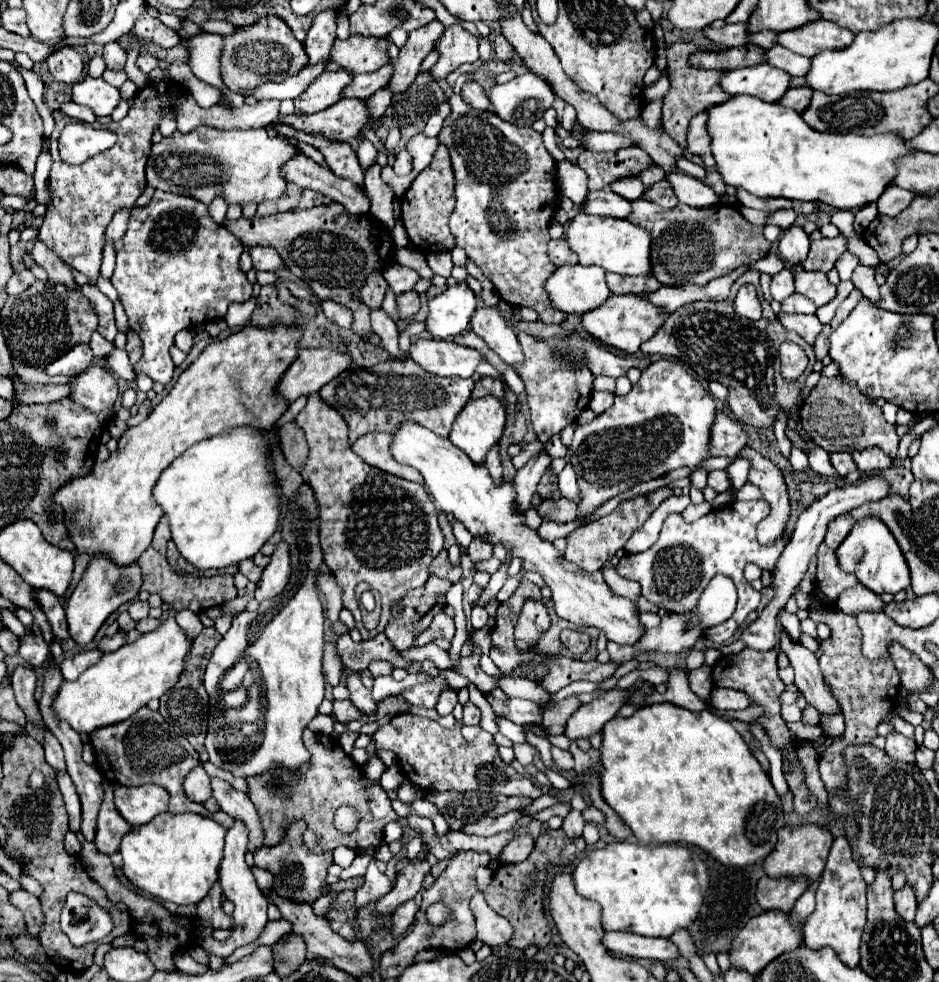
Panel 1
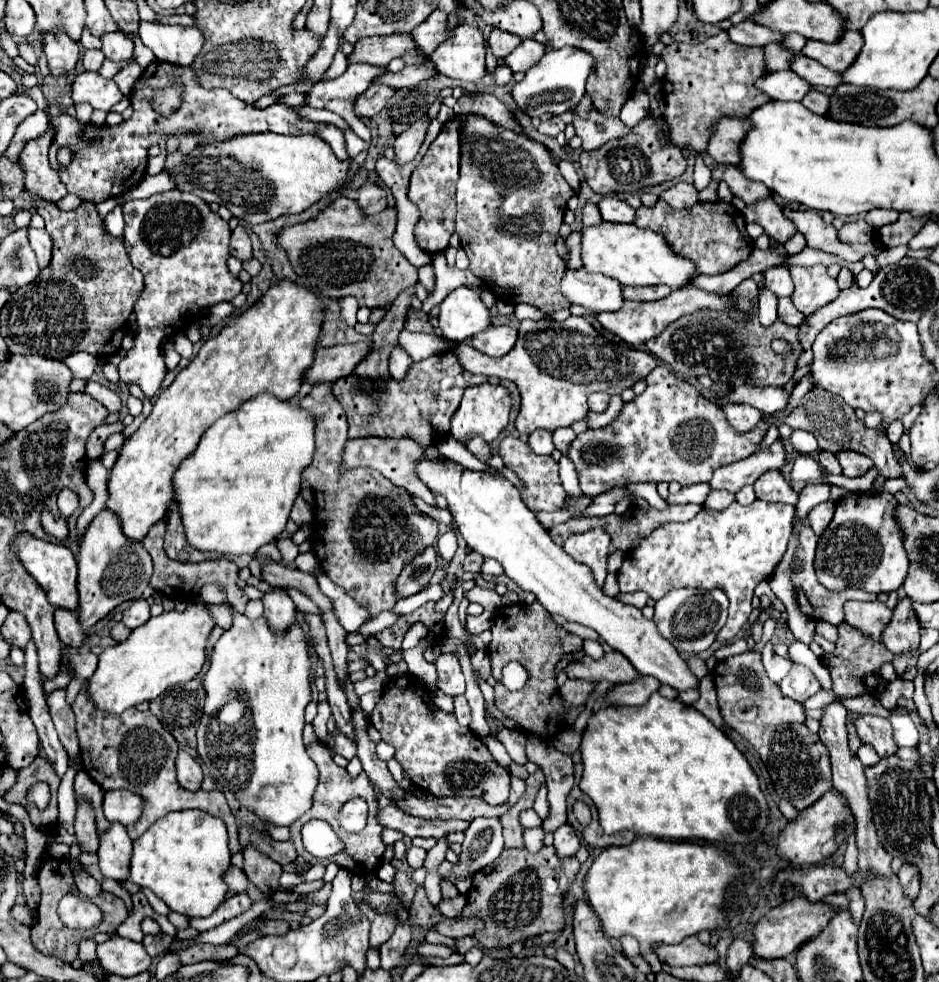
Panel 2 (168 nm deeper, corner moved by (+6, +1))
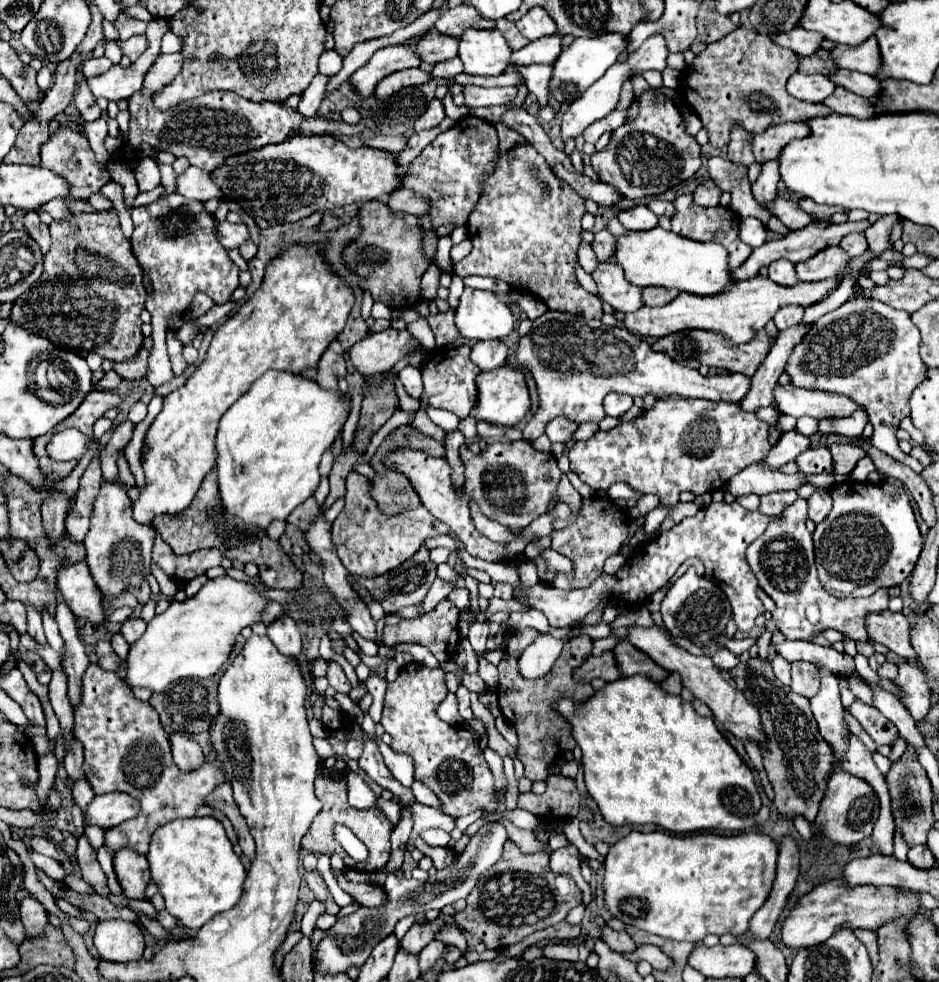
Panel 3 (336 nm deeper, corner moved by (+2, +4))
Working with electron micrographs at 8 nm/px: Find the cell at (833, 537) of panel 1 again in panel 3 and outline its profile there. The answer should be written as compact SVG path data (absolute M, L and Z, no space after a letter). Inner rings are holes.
M818 490L808 498L808 518L814 520L816 524L822 522L832 508L832 498L826 490Z

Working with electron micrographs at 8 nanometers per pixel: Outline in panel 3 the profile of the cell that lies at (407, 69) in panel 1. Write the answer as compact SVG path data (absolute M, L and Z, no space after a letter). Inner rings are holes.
M462 4L462 6L452 8L452 10L446 12L444 16L440 16L438 22L434 24L434 28L436 28L438 32L442 32L442 34L460 38L466 28L480 28L480 30L486 28L486 30L490 30L490 28L496 28L496 22L482 18L482 16L476 12L476 8Z

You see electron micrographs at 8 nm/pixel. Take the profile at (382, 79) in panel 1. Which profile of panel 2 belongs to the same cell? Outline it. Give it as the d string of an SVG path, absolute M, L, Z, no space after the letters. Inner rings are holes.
M424 65L424 67L404 67L402 71L398 73L392 73L392 71L386 71L384 75L380 75L380 79L372 81L374 85L376 83L384 83L384 85L390 85L390 87L414 87L418 85L420 81L428 79L428 77L434 77L436 75L436 69L432 65Z

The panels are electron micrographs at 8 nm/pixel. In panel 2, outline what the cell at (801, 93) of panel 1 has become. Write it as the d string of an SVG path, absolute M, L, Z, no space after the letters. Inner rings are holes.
M808 91L808 95L802 99L802 105L810 109L816 115L824 115L828 111L828 95L818 93L818 91Z

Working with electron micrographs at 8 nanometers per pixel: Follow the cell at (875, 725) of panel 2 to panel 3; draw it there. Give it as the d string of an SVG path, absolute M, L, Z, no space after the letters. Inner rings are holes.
M854 700L852 706L846 708L860 724L862 728L870 734L870 738L882 746L882 744L890 744L894 738L896 738L896 726L892 726L890 720L886 720L884 716L880 716L880 712L876 712L874 706L868 706L864 704L862 700Z

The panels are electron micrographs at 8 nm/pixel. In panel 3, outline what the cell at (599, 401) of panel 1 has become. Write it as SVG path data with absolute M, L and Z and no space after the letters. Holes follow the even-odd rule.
M608 394L606 398L604 398L604 410L606 410L606 414L608 416L622 416L622 414L626 414L630 408L632 408L632 404L634 404L634 400L632 400L632 396L622 396L622 394Z

